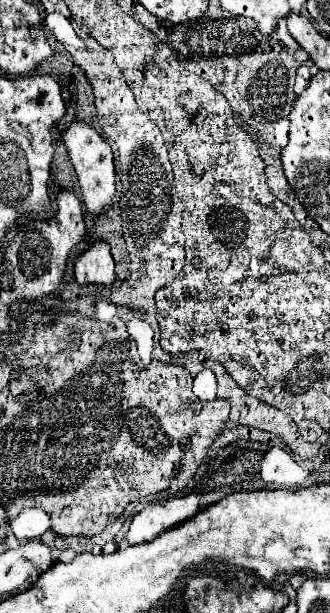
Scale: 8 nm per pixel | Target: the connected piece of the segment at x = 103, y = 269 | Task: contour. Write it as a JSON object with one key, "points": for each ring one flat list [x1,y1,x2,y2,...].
{"points":[[95,241,87,251,75,259,75,277,87,283,111,285,115,281,113,257,107,241]]}

